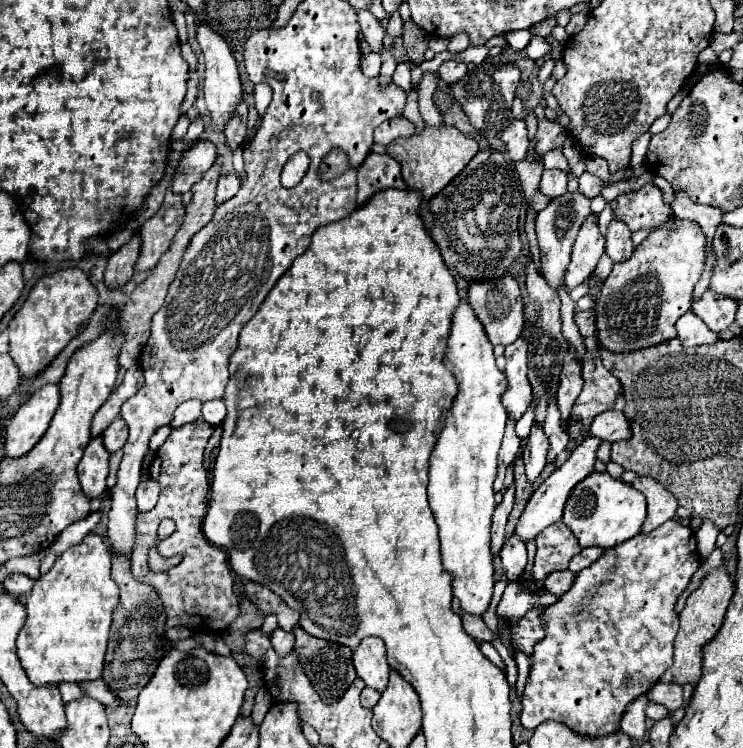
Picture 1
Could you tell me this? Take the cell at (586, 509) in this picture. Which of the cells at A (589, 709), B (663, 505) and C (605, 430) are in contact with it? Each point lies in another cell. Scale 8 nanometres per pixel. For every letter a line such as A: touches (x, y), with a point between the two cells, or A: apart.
A: touches (623, 541)
B: touches (646, 503)
C: apart

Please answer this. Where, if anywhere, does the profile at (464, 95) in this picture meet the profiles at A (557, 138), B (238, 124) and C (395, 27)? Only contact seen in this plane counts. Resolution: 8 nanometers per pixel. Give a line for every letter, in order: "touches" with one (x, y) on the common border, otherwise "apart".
A: apart
B: apart
C: apart

